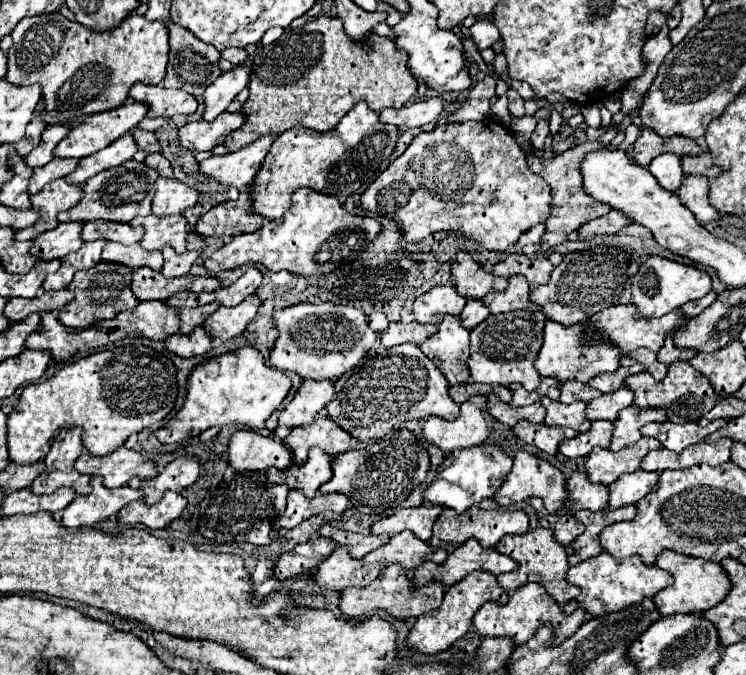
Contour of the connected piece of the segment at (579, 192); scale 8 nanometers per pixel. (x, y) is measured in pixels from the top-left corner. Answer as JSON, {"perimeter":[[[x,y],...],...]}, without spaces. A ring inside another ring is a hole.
{"perimeter":[[[551,133],[546,137],[544,146],[543,157],[535,157],[527,151],[527,161],[529,161],[529,167],[533,167],[533,171],[537,175],[541,175],[547,185],[551,187],[551,193],[553,193],[553,209],[551,209],[551,217],[545,221],[547,229],[541,237],[541,251],[547,251],[559,243],[563,243],[573,231],[577,231],[581,225],[585,225],[587,221],[591,219],[597,219],[601,215],[605,215],[611,207],[605,205],[605,203],[599,203],[595,201],[585,189],[583,189],[583,175],[581,175],[581,161],[585,159],[587,153],[591,151],[599,151],[603,147],[601,141],[585,141],[569,151],[563,151],[563,153],[557,153],[553,155],[553,149],[549,139],[552,139]]]}

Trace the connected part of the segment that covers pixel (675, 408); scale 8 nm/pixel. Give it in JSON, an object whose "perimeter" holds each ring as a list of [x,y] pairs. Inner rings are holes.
{"perimeter":[[[673,363],[667,371],[667,377],[663,381],[655,381],[647,371],[629,375],[625,381],[625,387],[629,387],[635,393],[635,403],[643,409],[649,407],[661,407],[667,409],[667,417],[673,423],[687,423],[687,421],[699,421],[707,411],[715,407],[715,403],[721,399],[721,395],[713,389],[711,381],[693,369],[689,363]]]}

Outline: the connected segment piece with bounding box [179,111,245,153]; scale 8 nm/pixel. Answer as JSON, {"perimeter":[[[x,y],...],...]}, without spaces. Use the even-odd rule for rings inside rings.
{"perimeter":[[[237,111],[237,113],[221,113],[215,121],[193,121],[187,123],[179,129],[179,139],[181,145],[199,153],[199,151],[209,151],[215,145],[223,143],[225,137],[239,129],[245,123],[245,113]]]}

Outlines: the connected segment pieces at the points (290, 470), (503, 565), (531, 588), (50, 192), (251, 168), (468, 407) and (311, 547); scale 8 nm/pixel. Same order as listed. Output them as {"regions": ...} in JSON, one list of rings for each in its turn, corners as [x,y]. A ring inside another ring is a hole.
{"regions":[[[[319,447],[309,451],[309,459],[303,463],[293,463],[287,469],[267,469],[271,483],[287,483],[289,489],[301,489],[307,497],[313,497],[315,491],[331,479],[331,455]]],[[[469,539],[463,545],[459,545],[447,559],[445,563],[437,565],[433,561],[423,561],[415,573],[413,573],[413,583],[423,585],[431,579],[441,581],[443,585],[453,585],[461,581],[467,573],[471,571],[491,571],[495,575],[515,571],[517,561],[511,557],[497,553],[497,549],[485,549],[477,539]]],[[[527,583],[519,589],[513,591],[513,595],[509,597],[509,603],[499,605],[495,601],[487,601],[473,617],[473,629],[483,635],[483,637],[501,637],[501,635],[509,635],[517,645],[529,641],[535,631],[543,625],[543,623],[553,623],[555,627],[555,641],[559,645],[559,641],[563,641],[565,637],[571,637],[579,625],[585,621],[585,609],[579,607],[575,609],[571,615],[565,615],[563,609],[559,607],[557,601],[553,601],[553,597],[545,591],[545,587],[541,583]]],[[[65,177],[47,183],[41,193],[31,197],[33,207],[41,211],[41,219],[23,231],[17,231],[17,241],[31,241],[37,239],[41,233],[53,229],[59,223],[57,213],[71,209],[77,201],[81,201],[81,195],[83,187],[67,183]]],[[[267,133],[265,137],[259,137],[257,141],[241,147],[239,151],[227,155],[211,155],[209,159],[199,163],[199,169],[201,173],[217,179],[227,187],[243,189],[255,179],[265,155],[269,153],[277,137],[277,133]]],[[[475,395],[461,403],[459,419],[445,421],[441,417],[429,417],[423,425],[427,441],[439,445],[445,453],[481,445],[493,431],[495,419],[487,413],[487,397]]],[[[317,535],[307,543],[297,545],[291,553],[283,553],[273,567],[273,573],[277,579],[287,579],[305,571],[313,571],[317,565],[321,565],[321,561],[325,561],[325,557],[329,557],[329,553],[333,553],[333,549],[337,549],[335,541]]]]}

